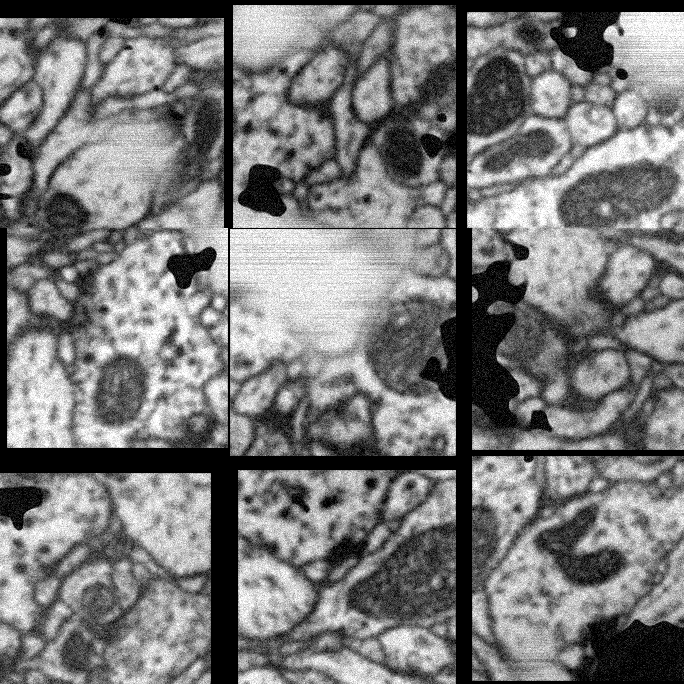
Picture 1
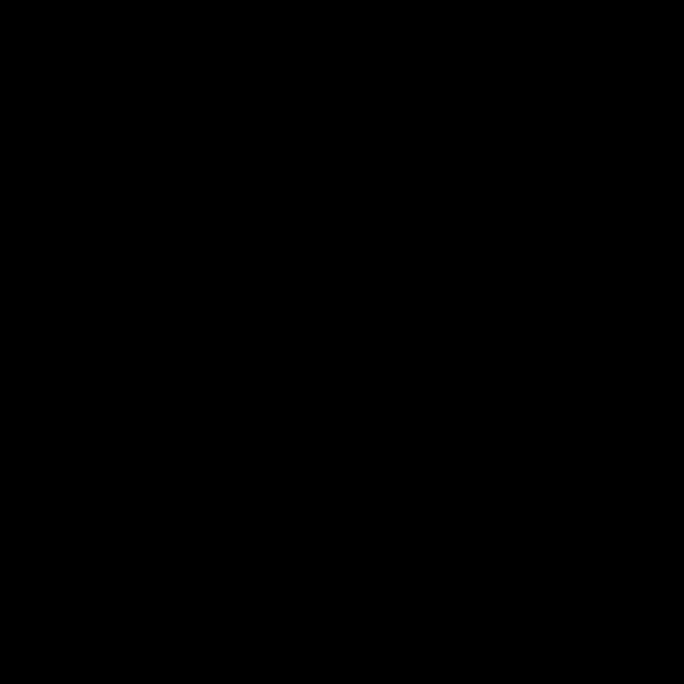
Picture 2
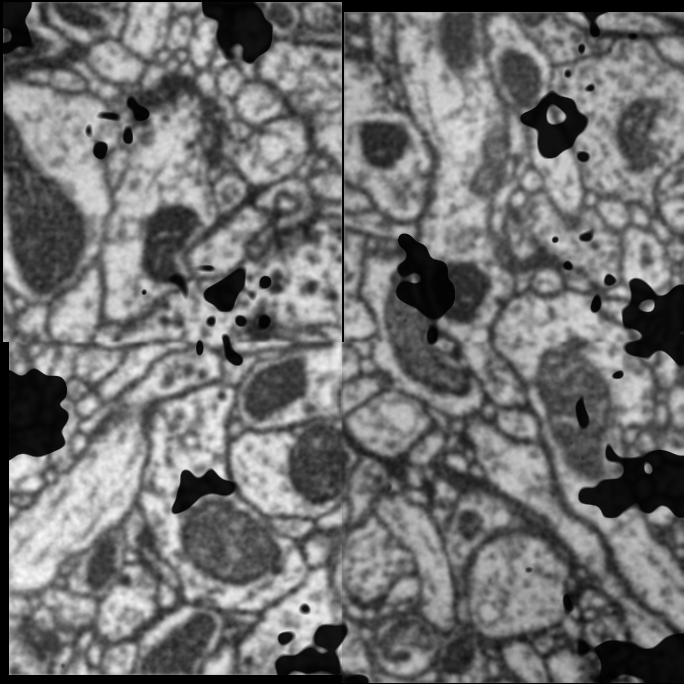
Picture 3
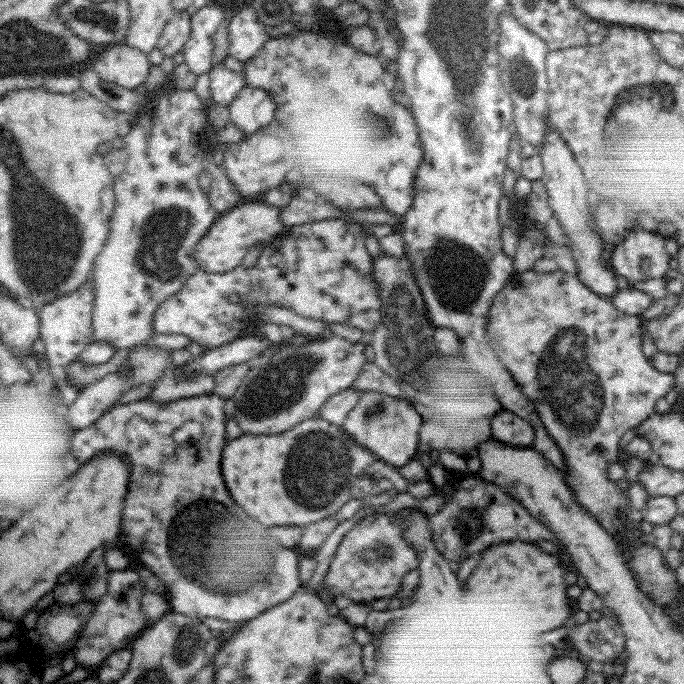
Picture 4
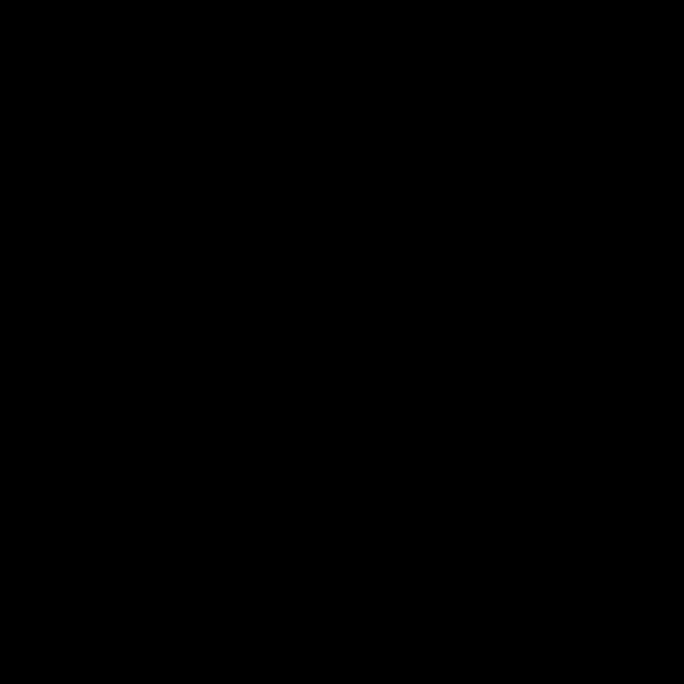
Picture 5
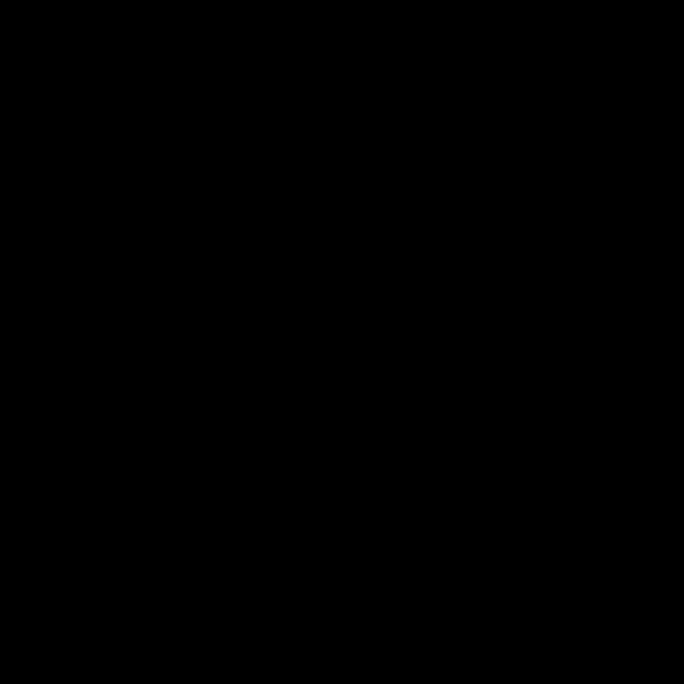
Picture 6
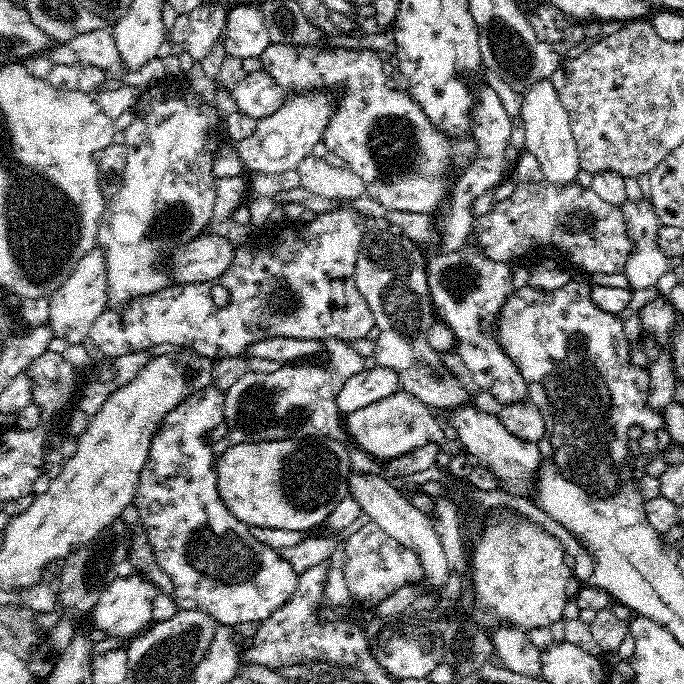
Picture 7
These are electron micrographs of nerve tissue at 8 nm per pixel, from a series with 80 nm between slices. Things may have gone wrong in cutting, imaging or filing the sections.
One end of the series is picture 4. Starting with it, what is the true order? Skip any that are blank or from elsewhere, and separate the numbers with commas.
4, 3, 7, 1

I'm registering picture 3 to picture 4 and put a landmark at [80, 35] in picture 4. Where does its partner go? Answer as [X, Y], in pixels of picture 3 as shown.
[83, 36]

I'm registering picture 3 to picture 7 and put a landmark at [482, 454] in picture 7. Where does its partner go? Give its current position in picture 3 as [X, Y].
[482, 452]

